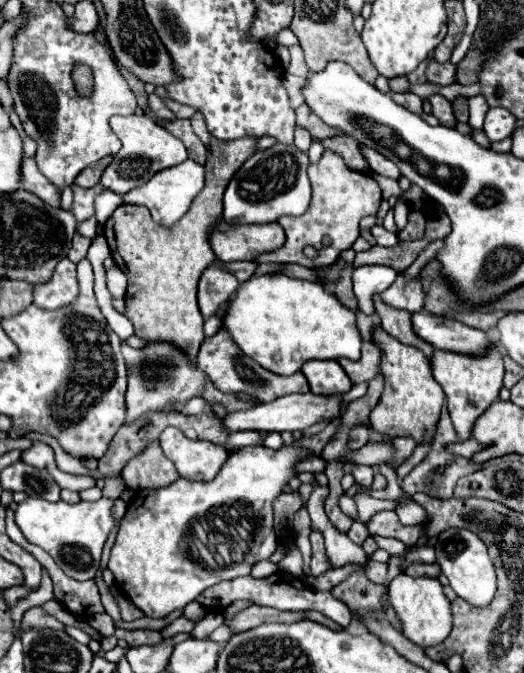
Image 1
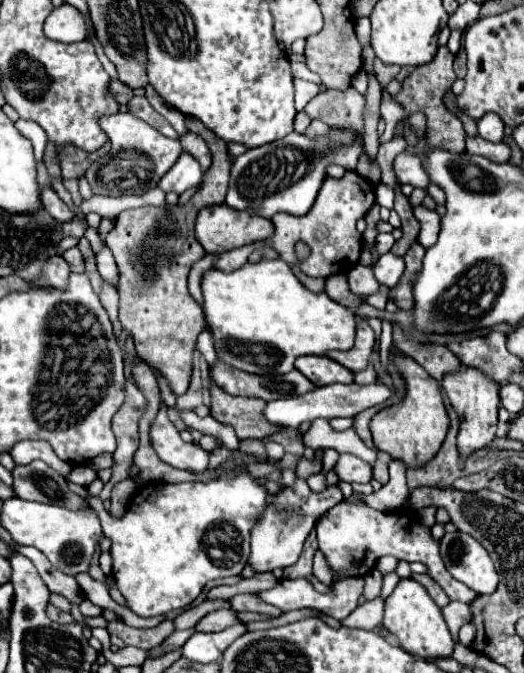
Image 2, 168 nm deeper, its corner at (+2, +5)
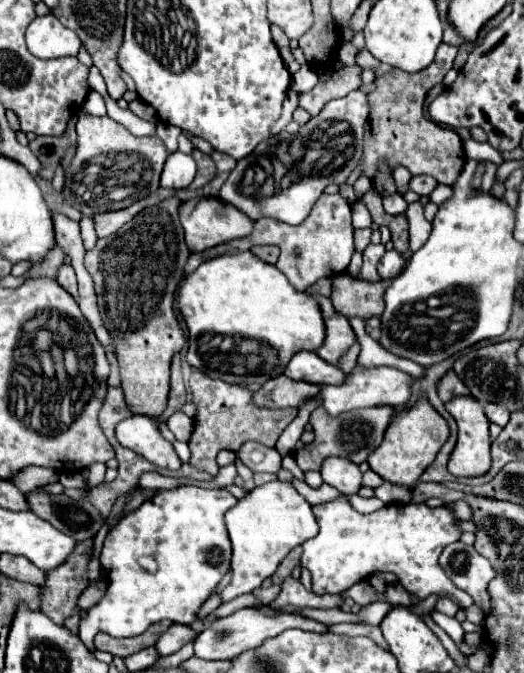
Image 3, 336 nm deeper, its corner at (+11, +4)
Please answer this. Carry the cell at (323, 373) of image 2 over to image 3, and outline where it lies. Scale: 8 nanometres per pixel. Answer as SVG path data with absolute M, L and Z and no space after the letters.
M302 350L296 356L292 356L284 374L292 380L304 380L304 382L320 384L320 386L322 384L342 384L346 380L346 374L338 366L332 366L320 360L320 356L308 350Z

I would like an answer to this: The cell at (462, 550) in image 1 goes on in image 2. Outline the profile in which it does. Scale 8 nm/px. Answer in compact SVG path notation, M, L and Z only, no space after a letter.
M445 533L439 541L447 571L475 593L493 593L499 579L487 549L467 533Z

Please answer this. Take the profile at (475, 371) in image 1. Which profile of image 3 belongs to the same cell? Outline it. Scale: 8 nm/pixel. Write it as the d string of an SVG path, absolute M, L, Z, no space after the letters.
M458 396L458 398L454 398L452 402L446 404L446 410L454 416L454 420L458 424L458 442L456 442L456 448L450 456L448 472L452 476L464 476L464 478L484 476L492 466L492 456L490 456L488 418L484 416L484 410L482 410L480 402L476 402L472 396Z

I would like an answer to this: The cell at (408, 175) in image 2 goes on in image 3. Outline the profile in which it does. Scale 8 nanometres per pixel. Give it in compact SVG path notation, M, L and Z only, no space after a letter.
M422 174L422 176L414 176L414 178L410 180L410 190L414 190L414 192L420 194L420 196L430 196L432 190L434 190L436 186L438 186L436 178L426 176L426 174Z

